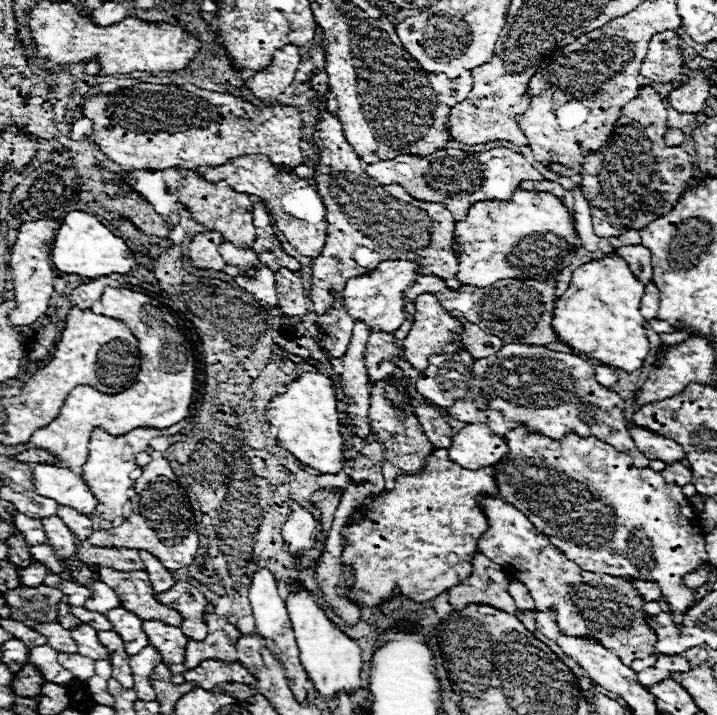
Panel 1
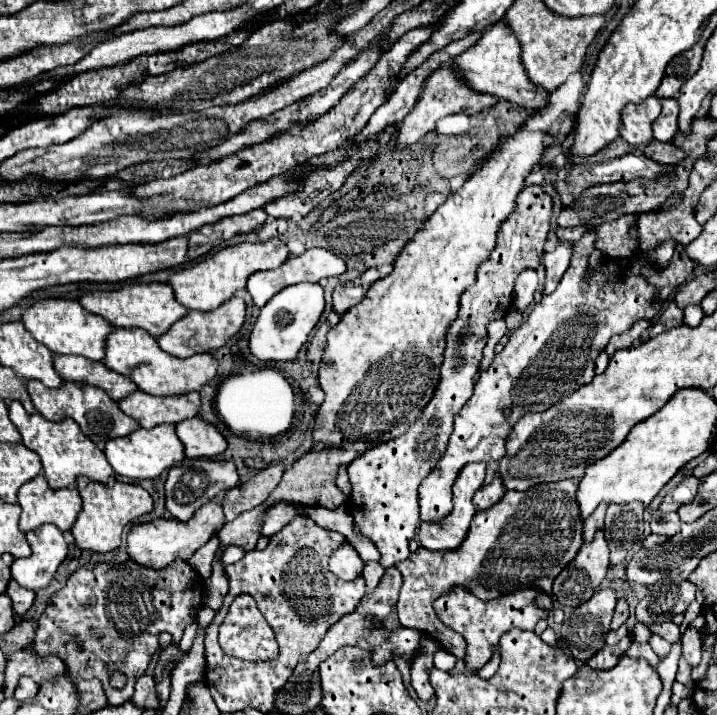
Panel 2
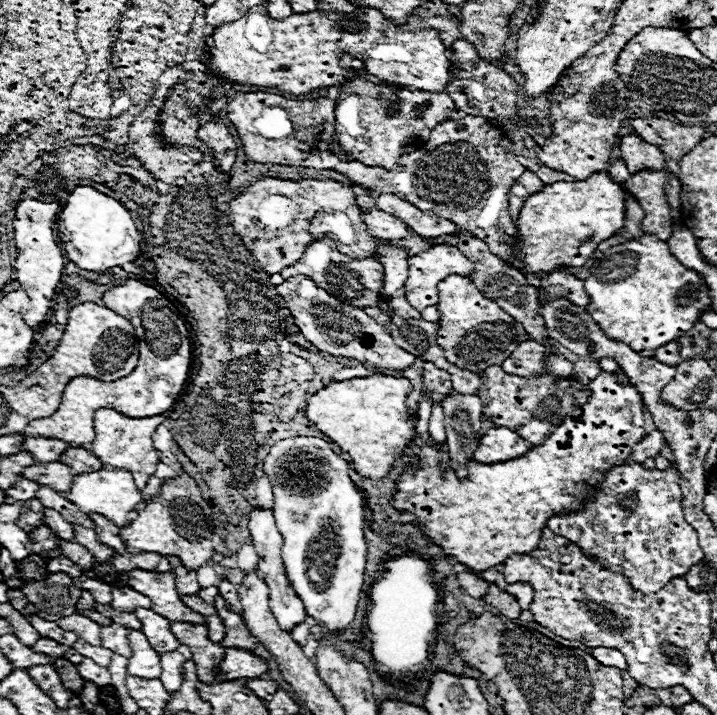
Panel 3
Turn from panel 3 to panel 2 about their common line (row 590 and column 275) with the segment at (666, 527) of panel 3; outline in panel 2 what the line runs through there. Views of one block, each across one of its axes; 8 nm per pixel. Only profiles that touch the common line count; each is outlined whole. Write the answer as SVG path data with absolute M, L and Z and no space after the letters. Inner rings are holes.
M240 594L234 604L230 606L222 626L220 626L220 646L226 654L236 656L240 660L268 660L276 658L278 654L278 644L274 638L272 628L266 624L264 616L260 614L256 602L248 594Z

